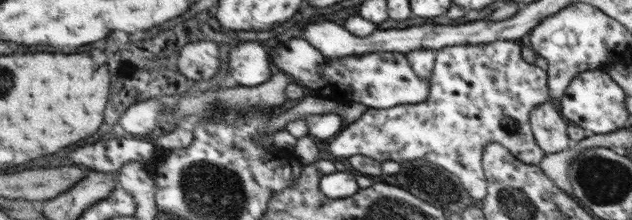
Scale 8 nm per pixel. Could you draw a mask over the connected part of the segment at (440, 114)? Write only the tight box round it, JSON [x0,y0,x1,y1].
[319,40,551,203]

